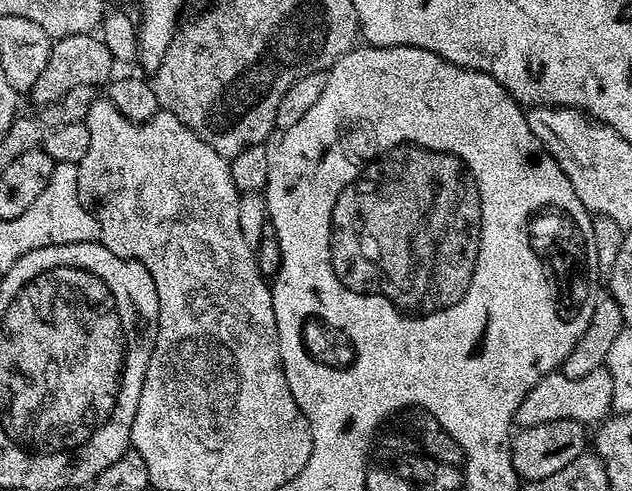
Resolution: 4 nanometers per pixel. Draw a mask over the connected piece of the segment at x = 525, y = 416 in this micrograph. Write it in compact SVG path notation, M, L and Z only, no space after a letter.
M605 367L592 371L592 375L584 375L584 379L568 379L560 371L555 371L540 379L540 383L524 395L520 407L514 412L515 422L524 429L553 421L601 422L612 409L612 387L612 375Z

